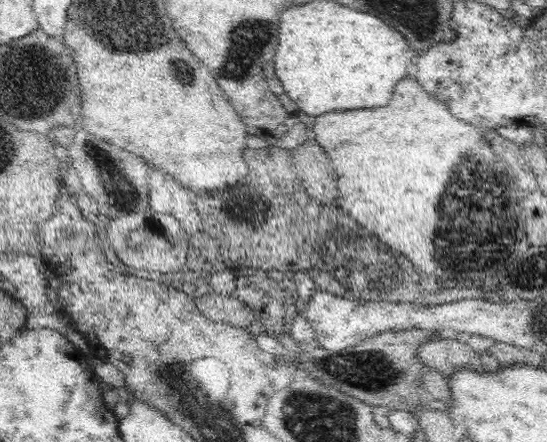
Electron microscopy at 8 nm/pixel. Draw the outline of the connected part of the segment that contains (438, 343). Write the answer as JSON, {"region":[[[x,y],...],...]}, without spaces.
{"region":[[[440,332],[433,335],[433,341],[427,341],[418,348],[423,363],[440,372],[448,381],[450,375],[461,368],[469,367],[484,372],[480,353],[475,352],[467,343],[466,337],[456,332]]]}

